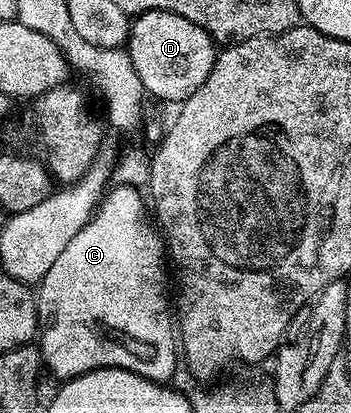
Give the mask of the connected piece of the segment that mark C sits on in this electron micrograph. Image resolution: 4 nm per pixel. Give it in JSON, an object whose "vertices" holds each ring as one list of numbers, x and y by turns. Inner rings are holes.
{"vertices":[[114,186,109,189,88,225,82,228,80,232,76,232,76,236,69,241,64,252,61,252,60,256,57,257,52,268,49,268,47,274,37,283,36,301,38,303,42,360,45,369,47,371,51,370,58,377,58,380,69,380,93,370,103,370,109,366,115,366,121,370,144,376,153,382,166,384,171,381,169,378,173,376,174,369,180,366,180,346,176,341,176,322,172,317,172,302,168,297,168,270,167,267,166,270,162,267,162,258,164,262,164,238,150,219,147,203,145,206,141,194,143,193,133,186]]}

